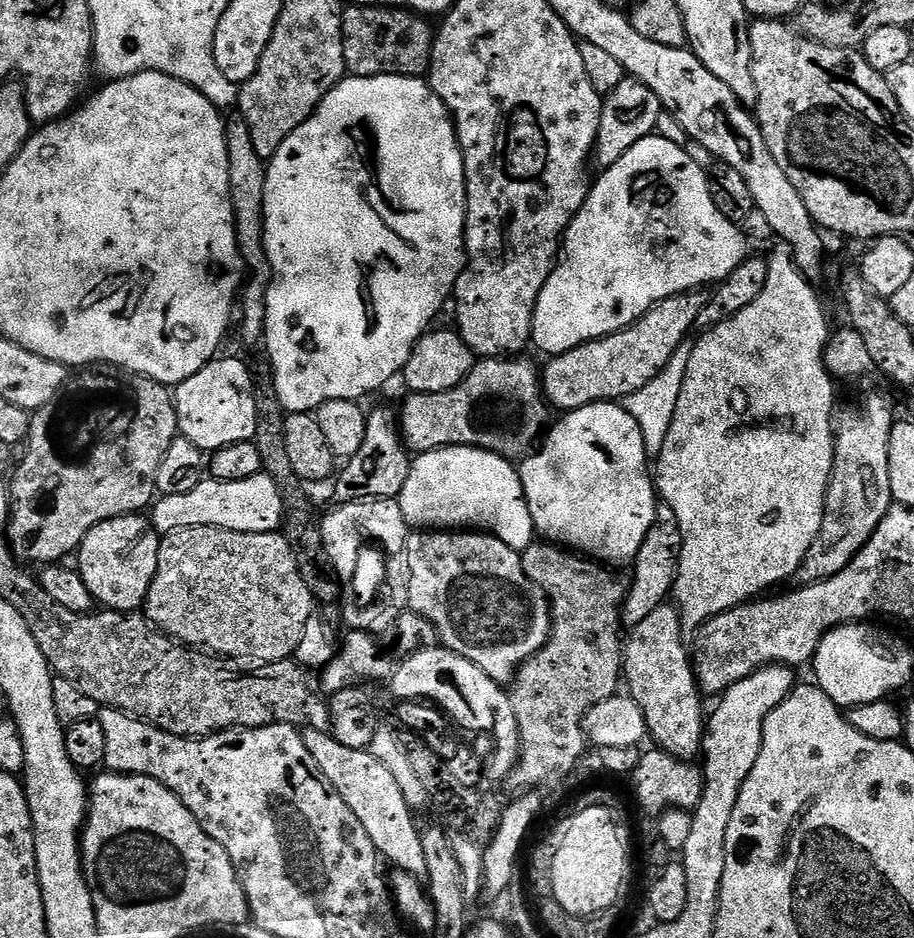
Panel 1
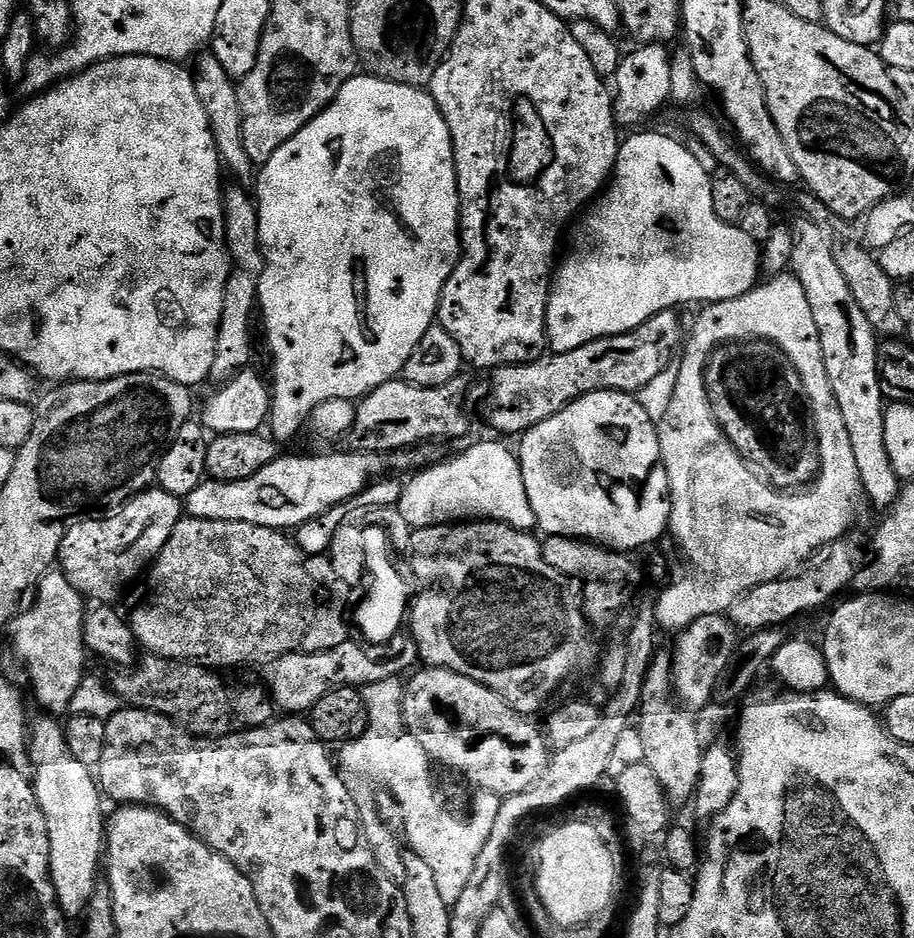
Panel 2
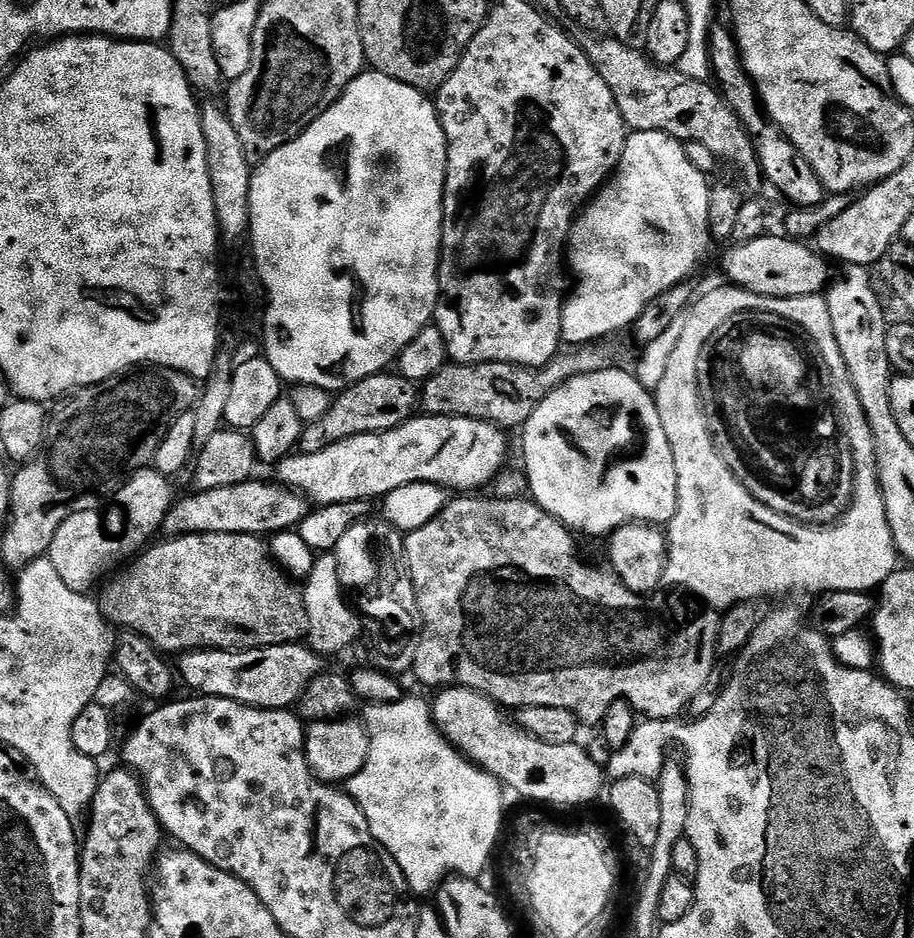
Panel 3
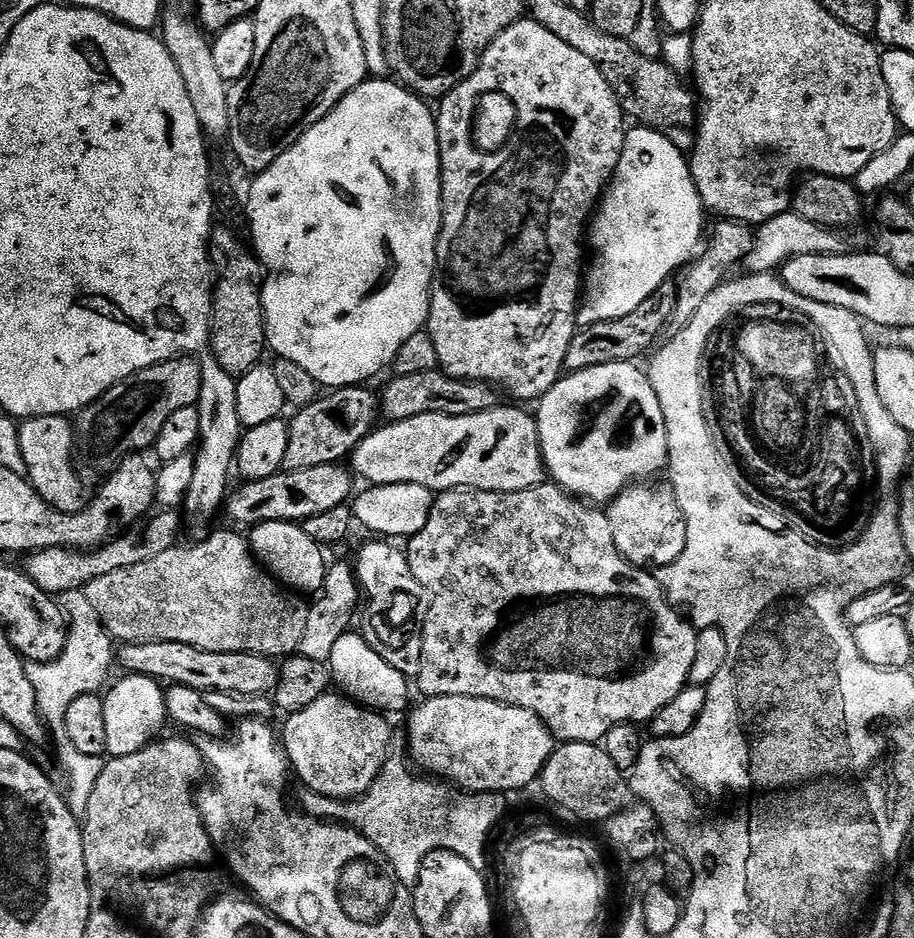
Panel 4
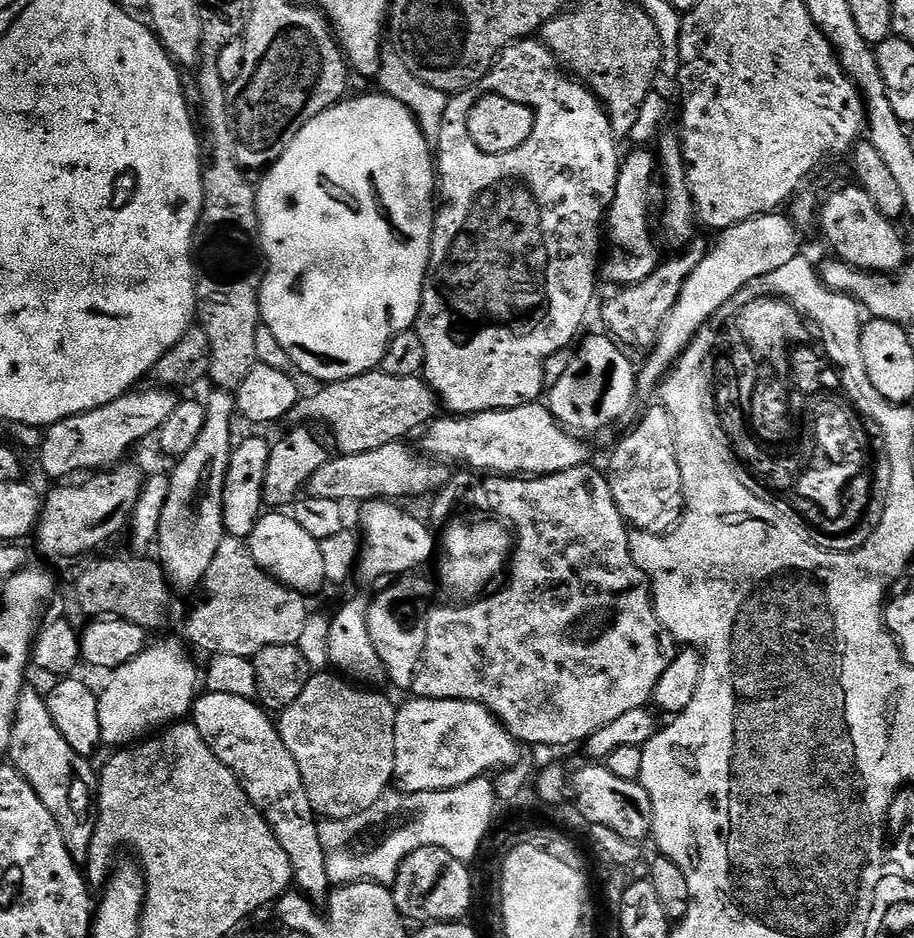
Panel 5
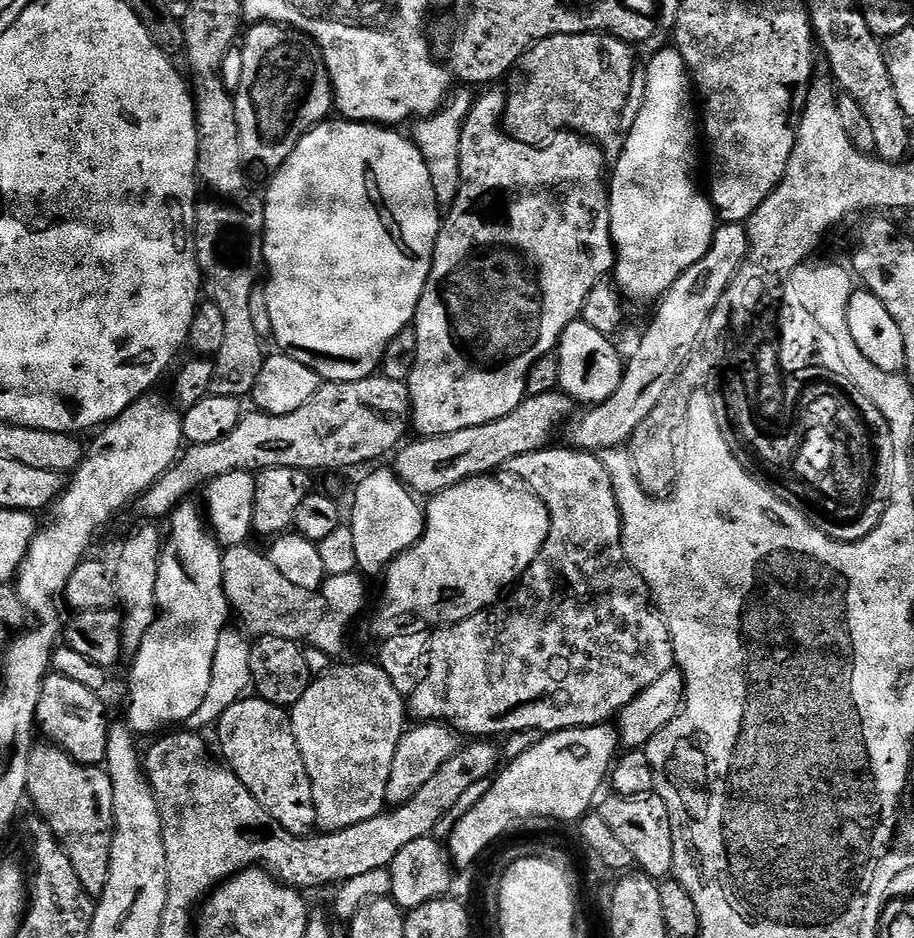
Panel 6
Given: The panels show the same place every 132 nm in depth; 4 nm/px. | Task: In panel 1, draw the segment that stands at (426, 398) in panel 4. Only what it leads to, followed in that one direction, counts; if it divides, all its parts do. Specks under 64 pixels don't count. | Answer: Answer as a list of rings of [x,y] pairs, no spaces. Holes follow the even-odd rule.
[[[693,290],[691,292],[680,292],[676,296],[671,296],[670,298],[666,298],[661,304],[655,305],[654,307],[647,312],[645,316],[641,316],[639,320],[635,320],[630,327],[623,328],[622,330],[618,330],[617,332],[612,332],[608,336],[603,336],[602,338],[598,338],[597,340],[587,340],[585,344],[580,344],[574,350],[566,350],[560,356],[553,356],[551,359],[547,361],[548,365],[543,365],[542,368],[542,383],[544,386],[544,395],[548,397],[549,405],[553,409],[560,408],[559,411],[561,413],[572,412],[575,408],[581,408],[582,406],[590,406],[591,404],[603,404],[605,402],[620,402],[623,401],[628,396],[634,394],[635,391],[642,389],[651,379],[654,379],[656,375],[660,371],[663,370],[664,367],[671,360],[671,356],[675,354],[678,350],[678,346],[680,343],[687,341],[689,339],[688,331],[693,331],[696,328],[696,319],[698,318],[698,314],[702,314],[702,310],[708,304],[709,297],[707,295],[703,296],[705,293],[700,290]]]

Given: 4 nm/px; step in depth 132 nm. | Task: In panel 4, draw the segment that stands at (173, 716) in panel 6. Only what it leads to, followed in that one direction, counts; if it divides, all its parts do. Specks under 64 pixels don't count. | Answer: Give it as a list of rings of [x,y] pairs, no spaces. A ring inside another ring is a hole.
[[[213,359],[207,361],[208,364],[202,367],[202,394],[200,395],[200,438],[194,449],[196,461],[194,462],[194,474],[190,477],[190,488],[186,490],[184,502],[182,505],[182,516],[186,521],[186,528],[192,531],[191,539],[199,542],[204,539],[209,531],[208,523],[216,516],[216,511],[221,511],[226,497],[229,495],[228,488],[228,468],[233,467],[236,450],[240,443],[242,435],[242,425],[238,418],[238,394],[236,393],[237,377],[231,376],[218,362]],[[121,675],[121,680],[107,689],[104,696],[107,755],[111,759],[137,753],[151,743],[168,718],[168,697],[161,681],[149,676]]]

